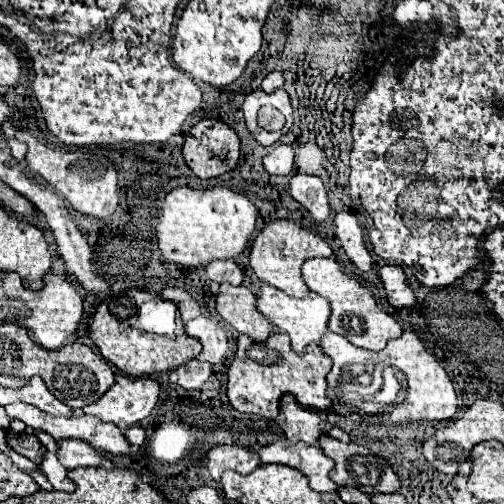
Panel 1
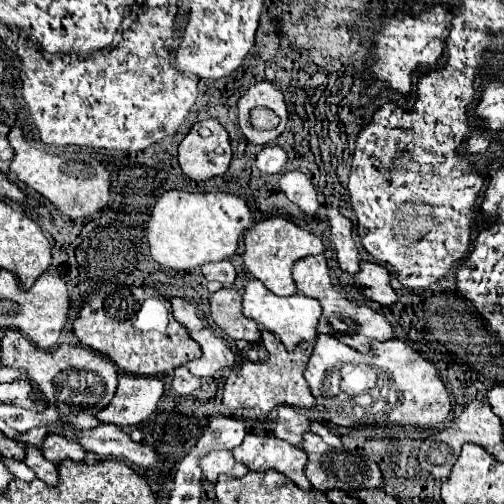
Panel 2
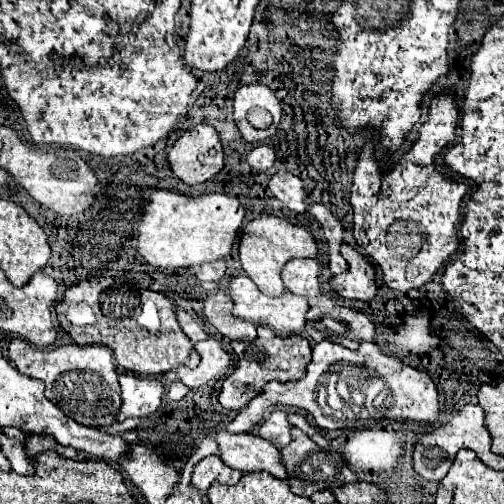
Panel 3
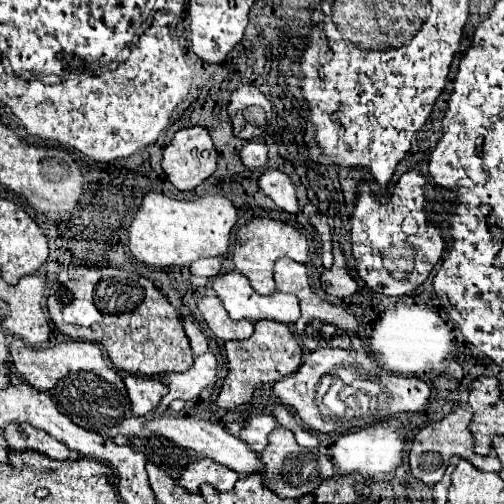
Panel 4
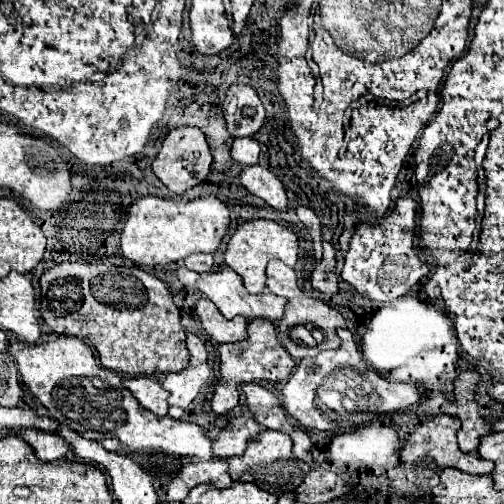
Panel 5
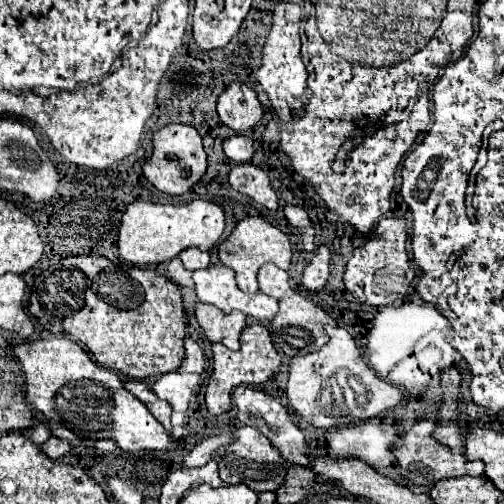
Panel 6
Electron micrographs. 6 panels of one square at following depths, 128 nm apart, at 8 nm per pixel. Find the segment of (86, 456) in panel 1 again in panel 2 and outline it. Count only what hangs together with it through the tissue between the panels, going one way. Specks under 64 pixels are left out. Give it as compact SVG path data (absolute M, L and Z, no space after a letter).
M48 434L44 440L42 452L44 452L44 458L48 458L54 464L60 464L68 458L74 462L82 462L86 456L84 448L76 440L70 440L60 434Z

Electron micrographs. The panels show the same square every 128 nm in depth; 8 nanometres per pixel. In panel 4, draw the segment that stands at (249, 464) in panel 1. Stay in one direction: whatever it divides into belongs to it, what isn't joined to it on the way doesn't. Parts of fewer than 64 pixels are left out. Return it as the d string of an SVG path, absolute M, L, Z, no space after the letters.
M200 458L186 468L186 472L182 474L182 478L178 482L180 482L180 486L188 488L190 492L198 492L204 482L214 484L220 492L228 492L228 490L232 490L236 480L238 480L238 474L234 470L230 470L222 464L216 464L210 458Z

